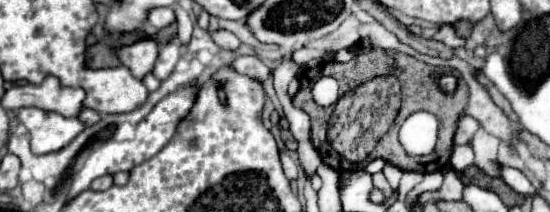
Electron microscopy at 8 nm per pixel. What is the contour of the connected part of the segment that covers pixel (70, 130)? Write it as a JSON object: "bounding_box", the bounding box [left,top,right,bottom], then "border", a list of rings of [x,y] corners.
{"bounding_box":[17,108,85,154],"border":[[[21,108],[17,118],[29,130],[31,150],[35,154],[61,150],[85,128],[77,118],[67,118],[57,112],[43,112],[39,108]]]}

